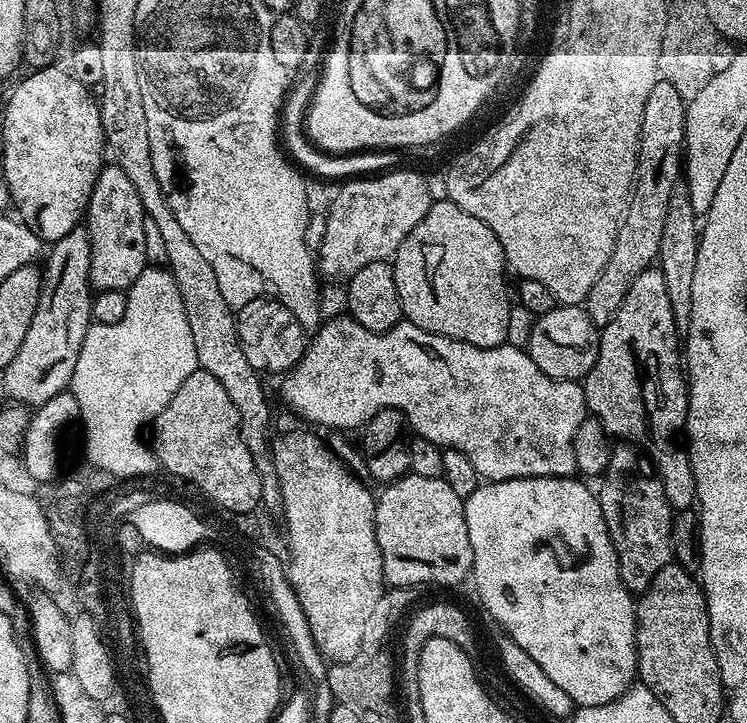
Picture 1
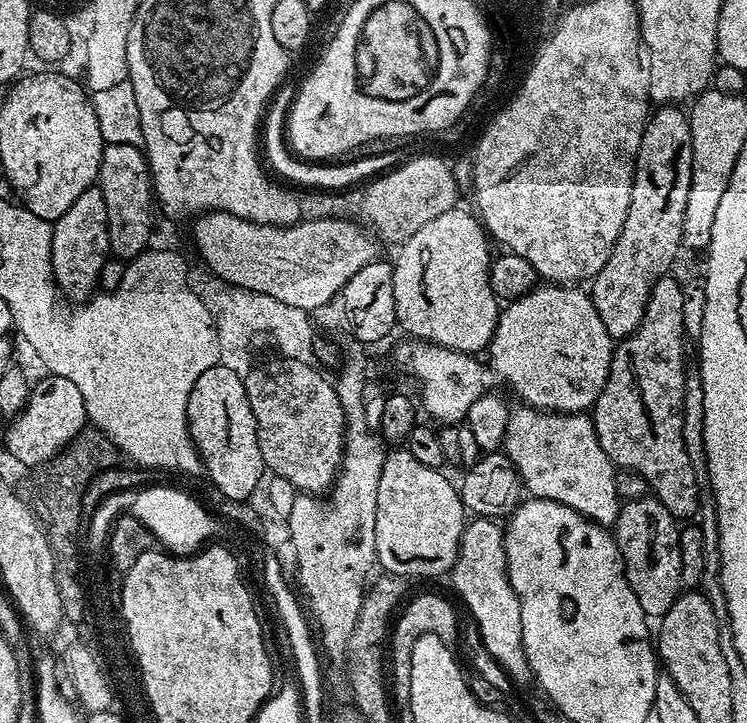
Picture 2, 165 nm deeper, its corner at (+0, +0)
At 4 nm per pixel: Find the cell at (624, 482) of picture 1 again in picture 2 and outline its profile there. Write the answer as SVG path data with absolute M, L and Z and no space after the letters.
M649 494L637 500L626 500L620 505L620 513L614 525L616 545L620 557L624 560L624 573L630 582L630 590L638 598L638 606L642 606L645 616L659 618L674 606L676 597L682 591L682 554L680 553L680 528L676 517L666 510L666 506L655 495Z

